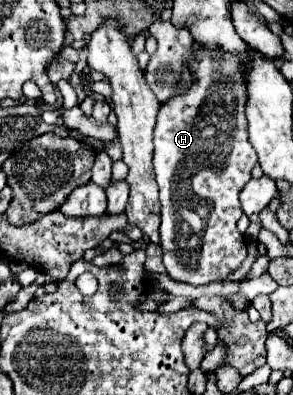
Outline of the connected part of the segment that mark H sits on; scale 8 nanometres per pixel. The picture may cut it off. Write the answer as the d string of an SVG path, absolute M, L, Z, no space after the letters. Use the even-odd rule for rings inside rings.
M196 43L196 55L198 55L198 61L192 63L192 73L194 73L194 85L186 91L186 93L180 93L176 95L174 99L170 99L168 103L164 103L160 107L160 113L158 113L158 121L156 121L156 127L154 127L154 171L156 171L156 181L160 185L160 203L162 203L162 225L160 225L160 247L164 251L164 267L168 271L168 275L176 281L184 281L184 283L192 283L192 285L208 285L212 281L224 281L234 269L240 267L240 263L246 259L248 251L246 251L246 239L242 233L238 233L236 229L236 221L242 217L242 209L240 209L240 201L238 201L238 195L242 191L242 187L250 181L250 171L254 167L254 163L258 161L256 159L256 151L254 147L250 145L248 141L248 135L246 135L246 117L244 117L244 103L246 103L246 83L242 79L242 65L238 63L236 57L232 55L226 55L222 61L212 61L210 59L210 53L200 47ZM182 209L192 209L194 213L198 213L204 221L204 229L200 233L194 233L190 229L190 225L186 223L186 219L182 217Z

